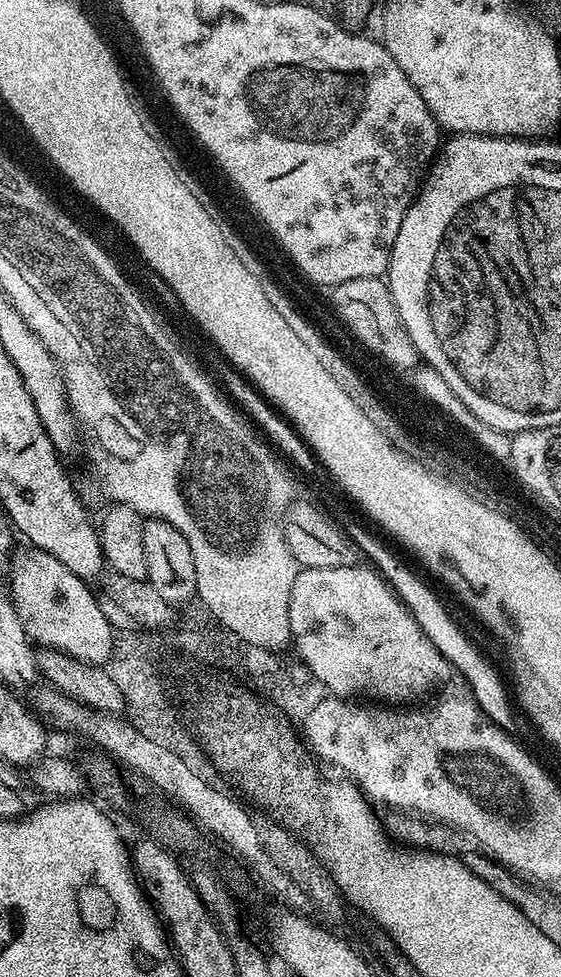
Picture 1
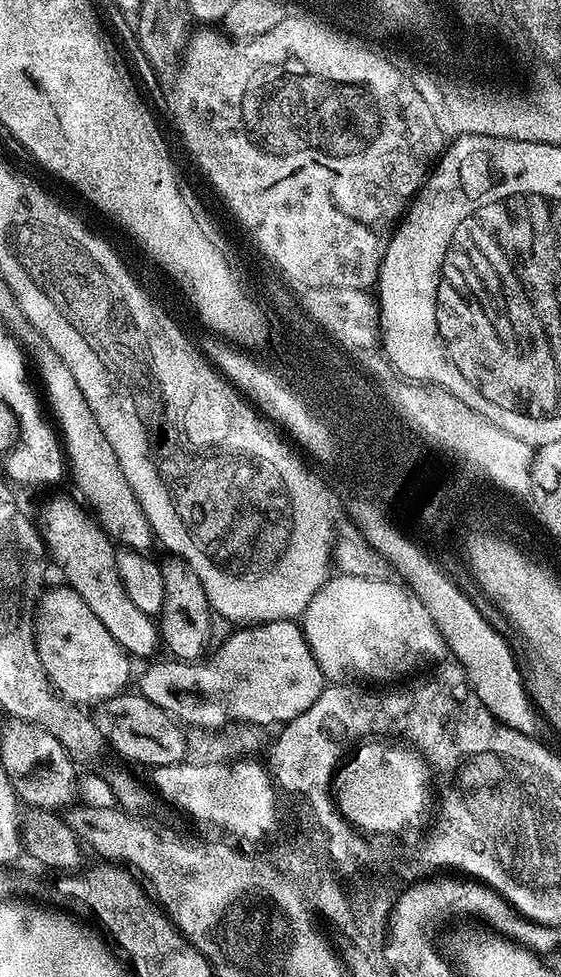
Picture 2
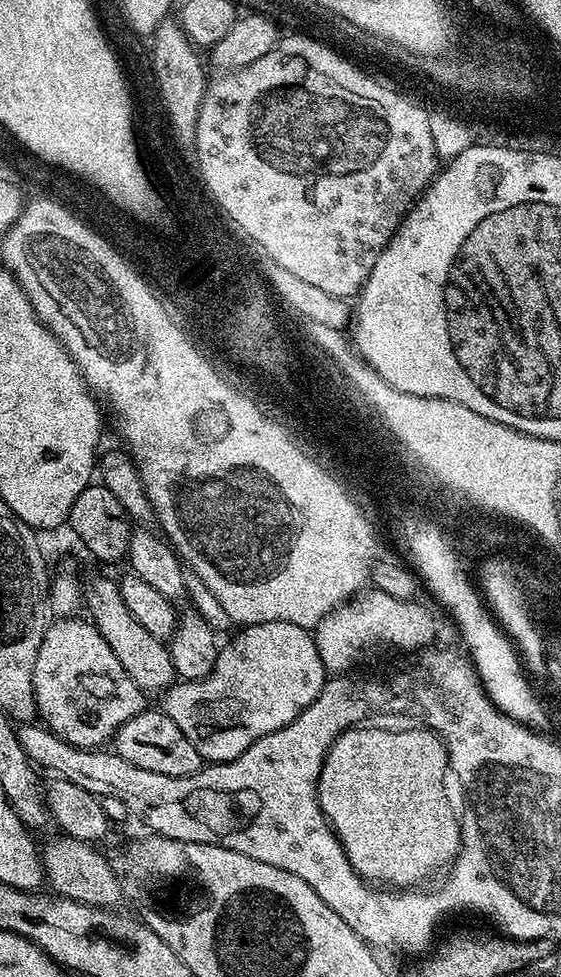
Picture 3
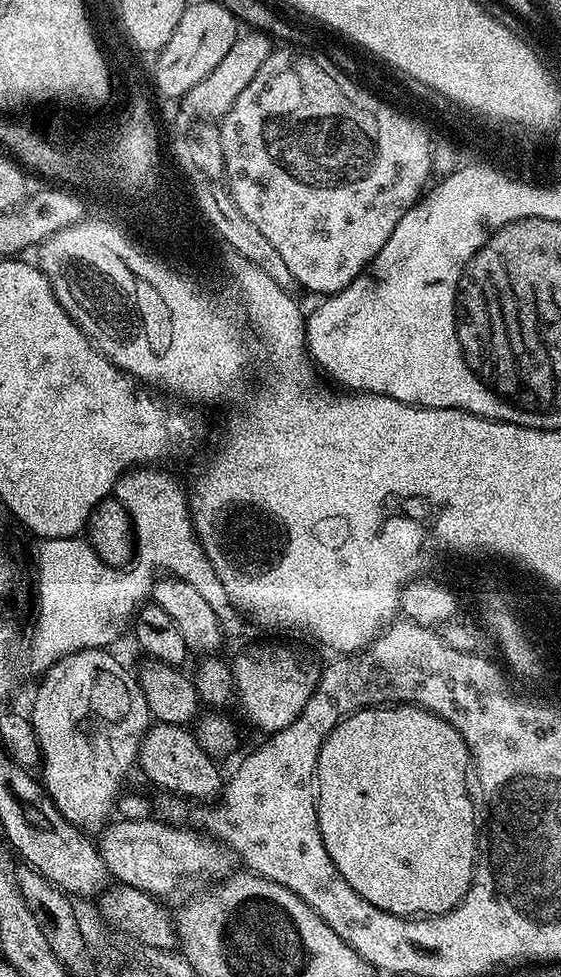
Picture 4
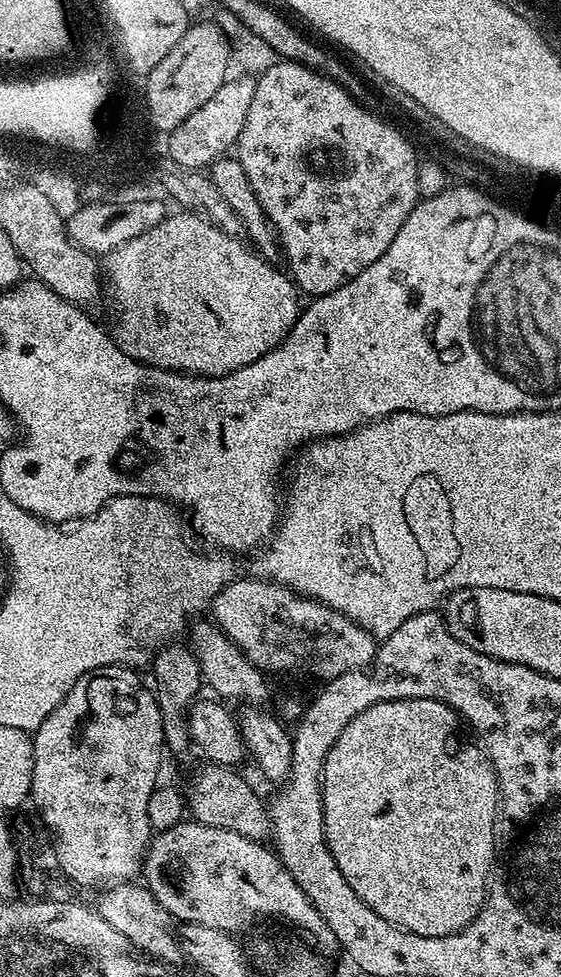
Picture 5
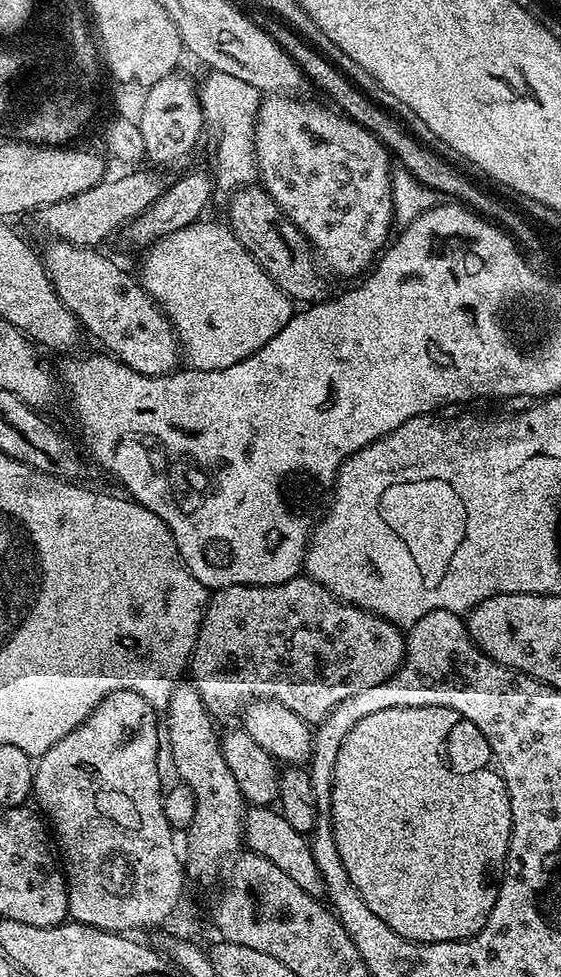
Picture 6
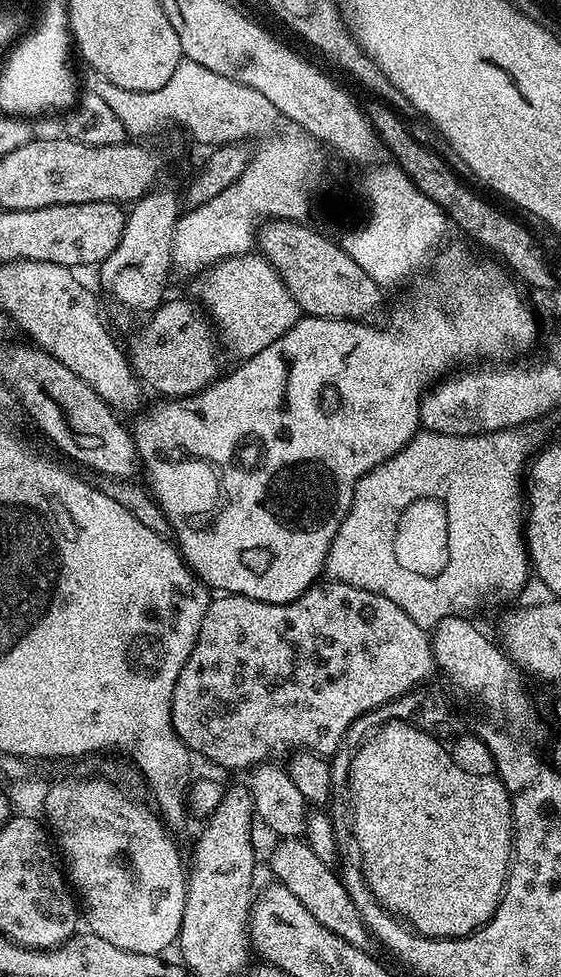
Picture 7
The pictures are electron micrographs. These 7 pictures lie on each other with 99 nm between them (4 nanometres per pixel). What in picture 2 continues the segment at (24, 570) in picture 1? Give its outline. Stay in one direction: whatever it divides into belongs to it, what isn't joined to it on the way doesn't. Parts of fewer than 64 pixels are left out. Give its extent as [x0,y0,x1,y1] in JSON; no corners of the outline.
[36,587,130,706]

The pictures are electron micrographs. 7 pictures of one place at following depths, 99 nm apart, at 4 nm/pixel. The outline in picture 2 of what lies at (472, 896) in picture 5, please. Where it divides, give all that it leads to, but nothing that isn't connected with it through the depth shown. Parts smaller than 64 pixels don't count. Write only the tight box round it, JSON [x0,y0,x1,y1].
[334,747,430,833]

